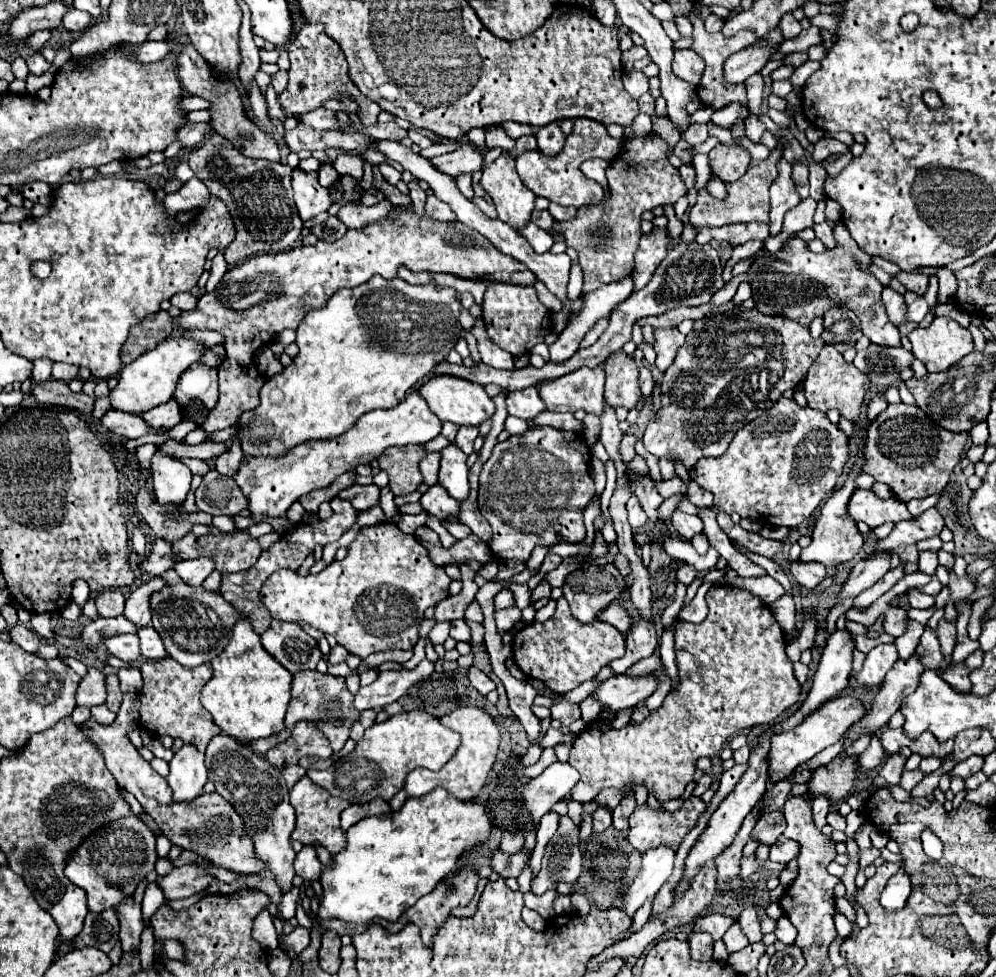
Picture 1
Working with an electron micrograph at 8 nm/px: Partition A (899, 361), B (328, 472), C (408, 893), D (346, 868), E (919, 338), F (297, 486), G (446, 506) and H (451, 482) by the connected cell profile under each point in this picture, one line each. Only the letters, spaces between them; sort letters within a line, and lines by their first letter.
A
B F
C D
E
G
H

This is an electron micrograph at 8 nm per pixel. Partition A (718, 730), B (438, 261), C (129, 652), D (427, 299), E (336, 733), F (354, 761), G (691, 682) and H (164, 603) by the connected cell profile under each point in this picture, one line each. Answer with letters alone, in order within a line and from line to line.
A G
B
C
D
E
F
H

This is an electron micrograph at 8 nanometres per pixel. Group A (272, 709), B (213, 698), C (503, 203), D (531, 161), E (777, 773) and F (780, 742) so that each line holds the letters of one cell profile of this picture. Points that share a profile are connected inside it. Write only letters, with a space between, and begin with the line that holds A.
A B
C
D
E F

